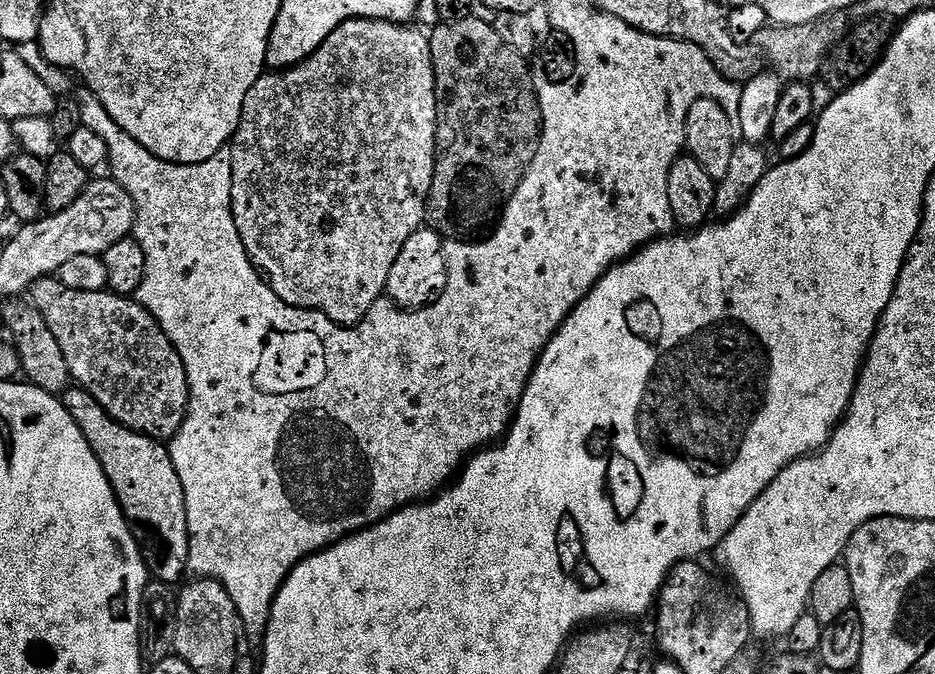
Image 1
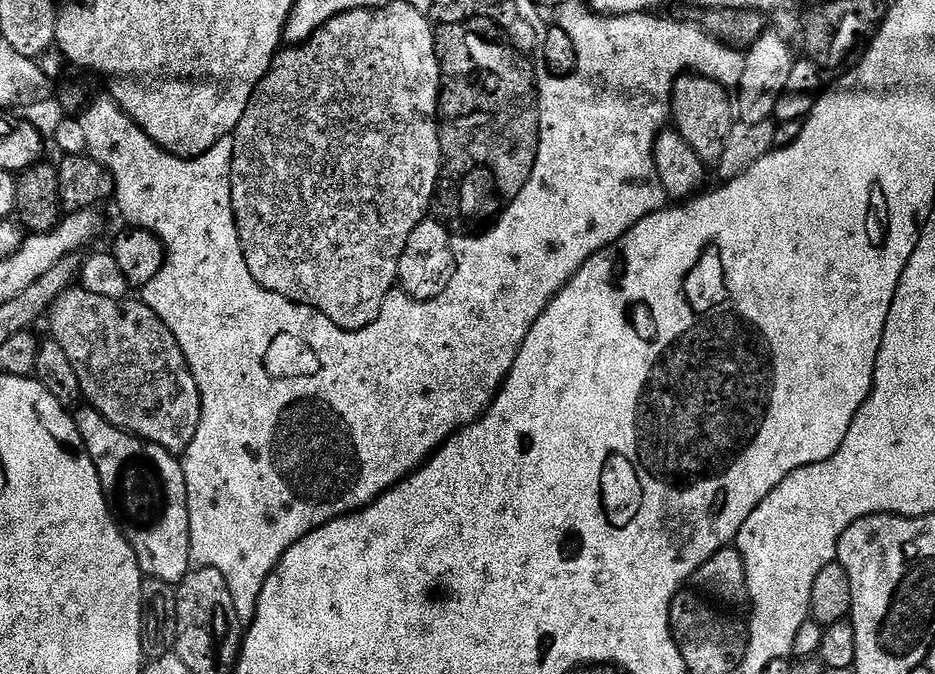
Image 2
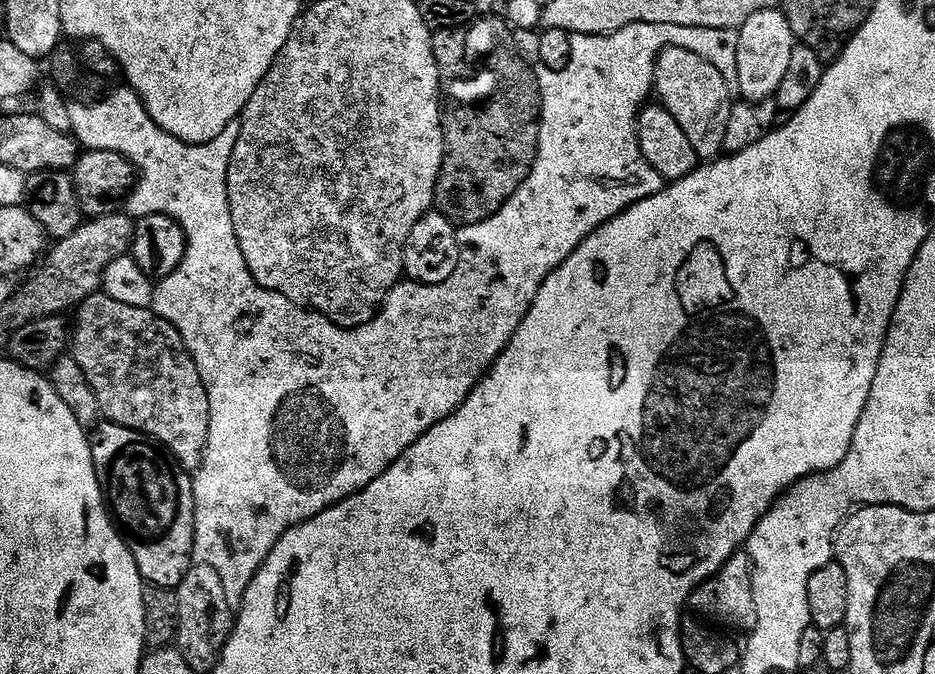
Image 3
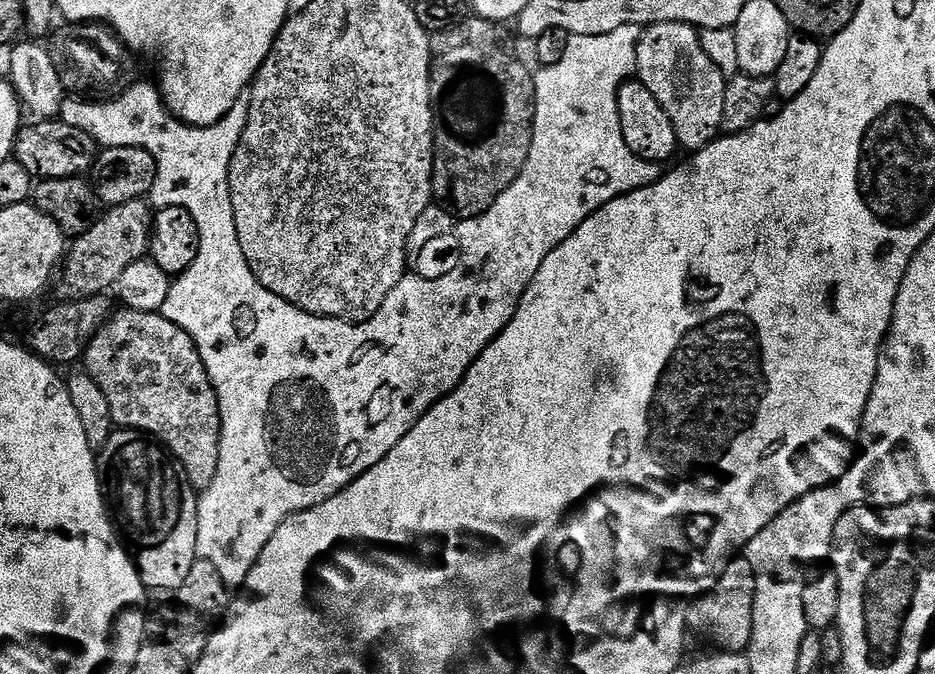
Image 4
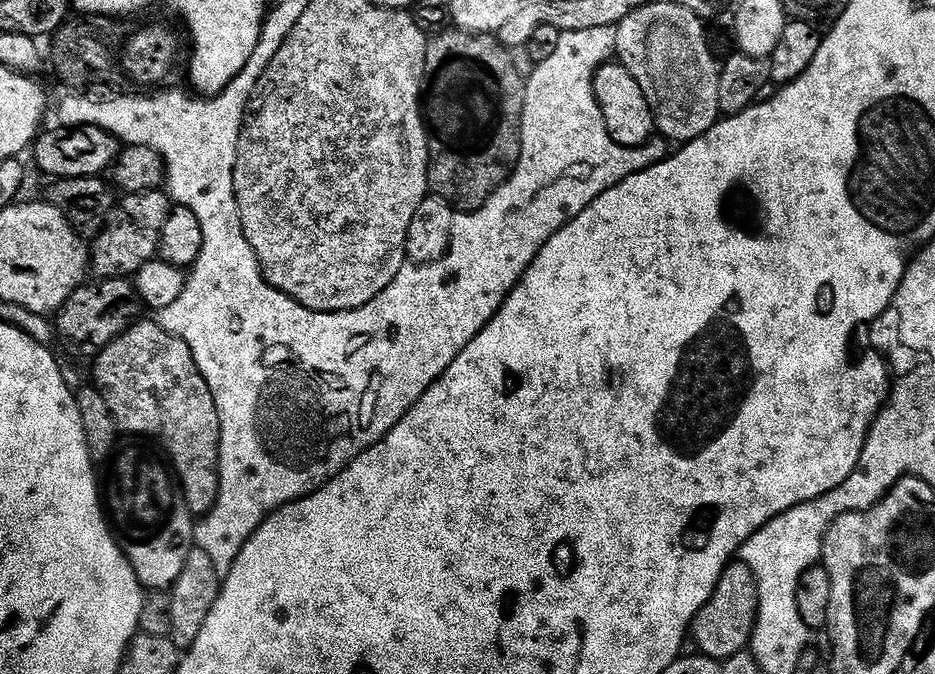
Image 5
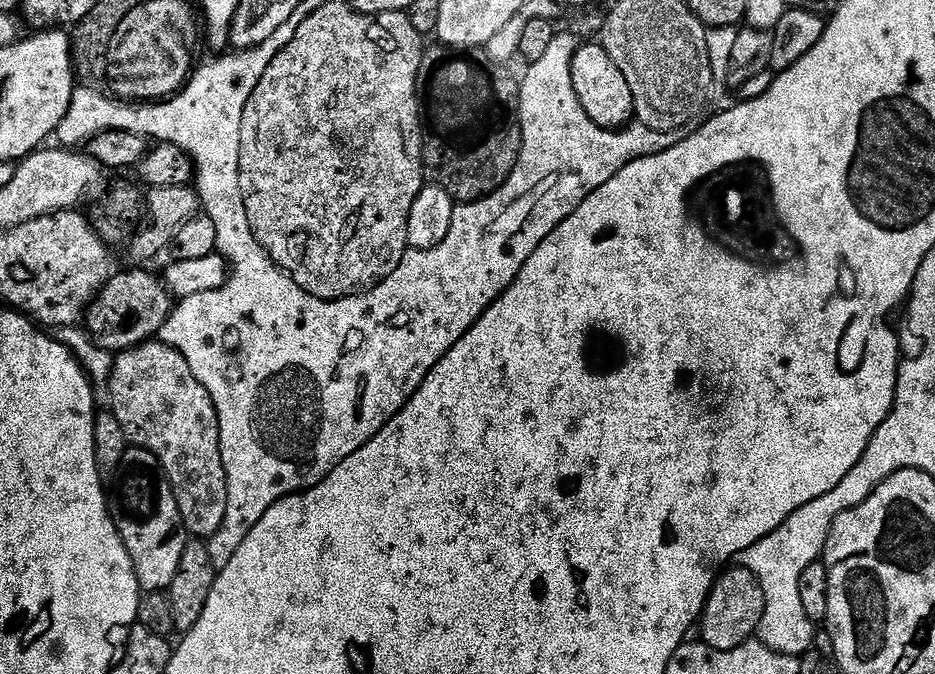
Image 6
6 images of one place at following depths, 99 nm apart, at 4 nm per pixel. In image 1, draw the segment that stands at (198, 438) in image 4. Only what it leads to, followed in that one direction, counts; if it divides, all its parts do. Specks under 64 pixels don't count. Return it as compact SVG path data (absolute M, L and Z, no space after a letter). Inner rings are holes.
M50 275L32 284L30 303L40 311L42 318L46 318L46 326L50 326L58 347L62 349L73 381L85 388L94 402L98 402L98 406L110 414L110 418L151 440L170 442L175 438L188 410L186 366L170 338L166 338L162 326L158 326L139 300L118 296L107 290L70 290L70 286L62 286L55 275Z

